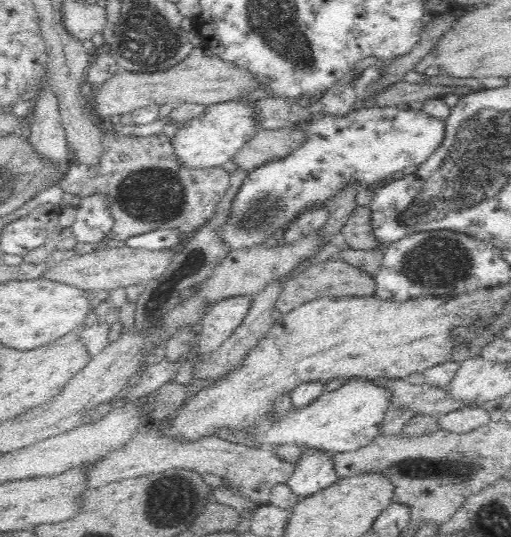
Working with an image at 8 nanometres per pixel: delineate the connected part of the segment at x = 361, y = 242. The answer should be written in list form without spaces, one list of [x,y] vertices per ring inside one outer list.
[[[357,206],[340,231],[343,246],[351,249],[377,249],[379,240],[373,234],[370,206]]]

